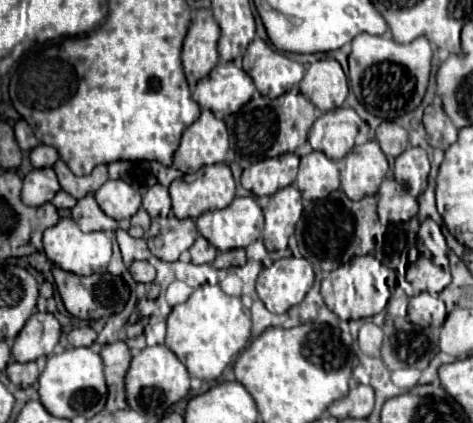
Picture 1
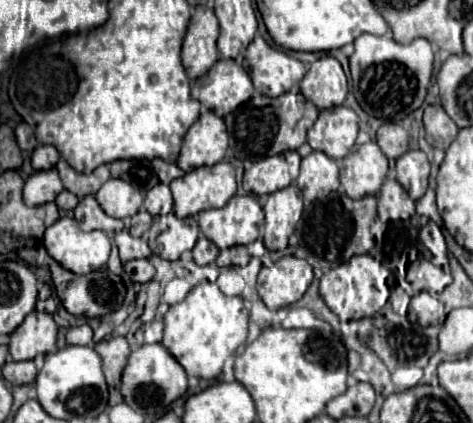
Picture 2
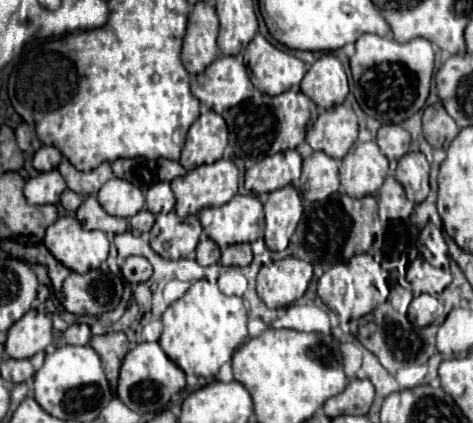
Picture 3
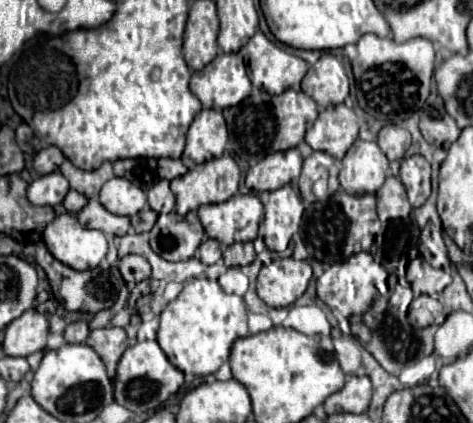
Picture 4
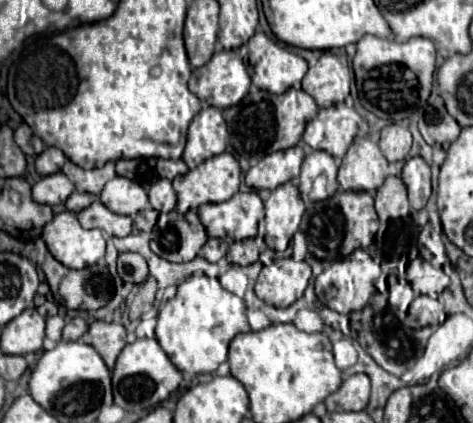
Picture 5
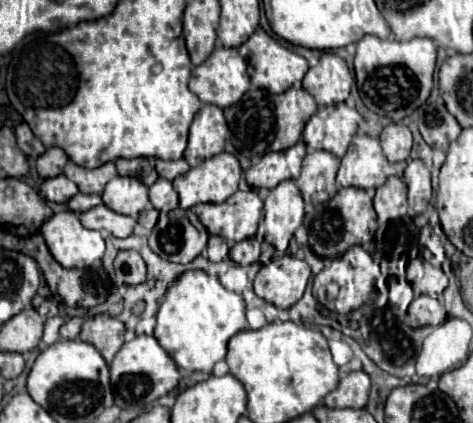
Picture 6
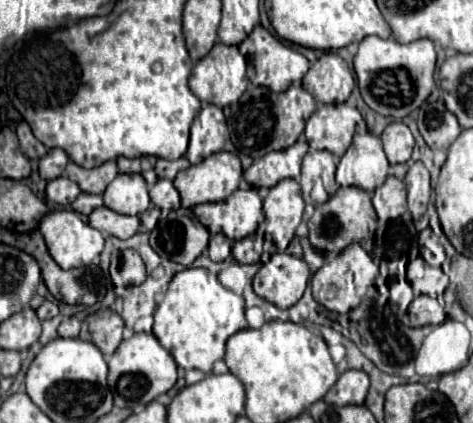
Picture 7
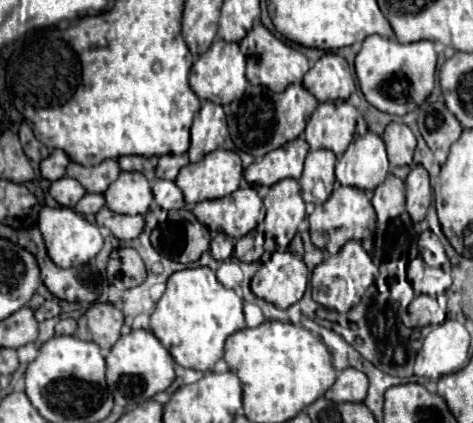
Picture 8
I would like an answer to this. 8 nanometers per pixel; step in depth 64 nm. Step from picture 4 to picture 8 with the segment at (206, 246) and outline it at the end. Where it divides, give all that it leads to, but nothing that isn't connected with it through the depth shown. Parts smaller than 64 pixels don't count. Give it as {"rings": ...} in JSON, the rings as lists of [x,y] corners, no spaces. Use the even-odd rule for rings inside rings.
{"rings":[[[216,234],[210,242],[210,254],[214,260],[228,260],[234,252],[234,240],[226,234]]]}

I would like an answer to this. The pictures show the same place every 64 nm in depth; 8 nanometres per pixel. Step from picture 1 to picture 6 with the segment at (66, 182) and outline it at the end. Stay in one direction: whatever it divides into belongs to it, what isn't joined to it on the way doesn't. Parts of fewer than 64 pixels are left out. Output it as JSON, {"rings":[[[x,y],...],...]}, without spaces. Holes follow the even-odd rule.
{"rings":[[[68,162],[64,166],[64,174],[78,186],[80,192],[84,194],[100,194],[104,190],[104,186],[118,174],[116,172],[116,166],[114,162],[108,162],[100,168],[94,168],[94,170],[88,170],[88,168],[82,168],[74,162]]]}

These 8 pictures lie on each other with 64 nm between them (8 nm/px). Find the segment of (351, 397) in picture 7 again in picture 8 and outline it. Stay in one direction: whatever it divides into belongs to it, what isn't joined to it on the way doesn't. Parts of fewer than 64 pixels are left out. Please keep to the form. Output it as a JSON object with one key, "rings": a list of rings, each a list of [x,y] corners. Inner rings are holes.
{"rings":[[[346,368],[338,374],[332,388],[324,394],[326,400],[340,402],[362,402],[368,392],[368,378],[356,368]]]}

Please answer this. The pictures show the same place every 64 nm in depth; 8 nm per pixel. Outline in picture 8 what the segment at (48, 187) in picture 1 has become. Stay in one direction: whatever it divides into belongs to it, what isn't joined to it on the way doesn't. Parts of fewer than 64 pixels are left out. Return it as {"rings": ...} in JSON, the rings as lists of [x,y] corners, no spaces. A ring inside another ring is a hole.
{"rings":[[[68,176],[56,180],[50,184],[50,196],[66,208],[74,208],[76,202],[86,194],[86,190],[82,188],[82,184],[78,180],[72,180]]]}

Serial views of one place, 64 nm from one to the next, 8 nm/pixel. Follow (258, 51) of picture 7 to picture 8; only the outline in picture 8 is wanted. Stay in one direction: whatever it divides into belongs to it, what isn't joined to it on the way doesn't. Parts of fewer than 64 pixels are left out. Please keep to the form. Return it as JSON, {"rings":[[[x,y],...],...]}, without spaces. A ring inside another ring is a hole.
{"rings":[[[260,22],[254,24],[252,32],[248,32],[248,36],[240,42],[240,52],[246,58],[246,76],[250,82],[258,82],[266,88],[270,88],[272,92],[284,92],[290,84],[300,84],[304,74],[308,72],[308,58],[290,48],[288,44],[284,44],[282,40],[278,40],[268,28],[264,28]]]}

